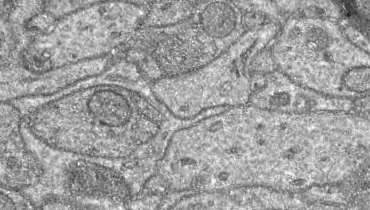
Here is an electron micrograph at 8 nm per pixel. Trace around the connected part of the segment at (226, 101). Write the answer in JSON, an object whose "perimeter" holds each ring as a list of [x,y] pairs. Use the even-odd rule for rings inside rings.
{"perimeter":[[[267,20],[265,23],[246,31],[214,60],[192,71],[173,76],[163,76],[152,82],[156,98],[164,103],[179,118],[191,118],[206,108],[249,104],[250,64],[264,48],[269,48],[281,29],[282,22]]]}

